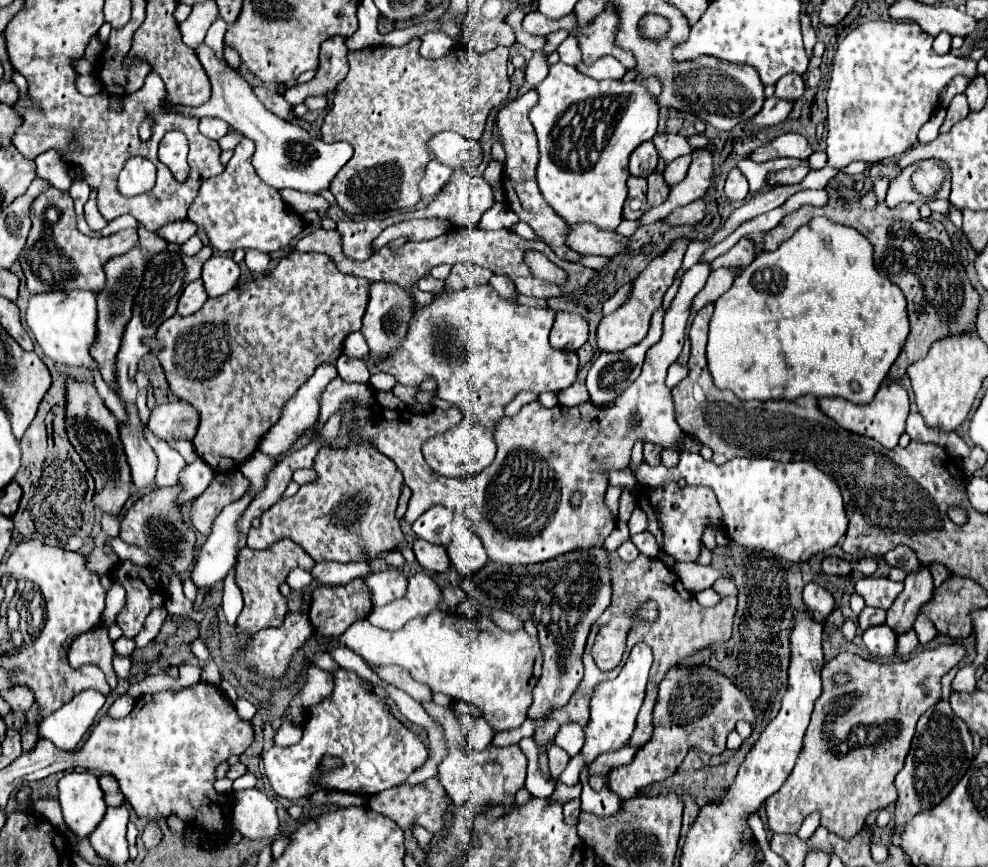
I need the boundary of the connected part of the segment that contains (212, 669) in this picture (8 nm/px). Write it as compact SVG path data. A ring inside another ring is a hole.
M207 660L205 666L203 666L203 674L201 674L201 680L207 682L207 684L219 684L221 682L221 674L219 674L219 668L215 666L213 660Z

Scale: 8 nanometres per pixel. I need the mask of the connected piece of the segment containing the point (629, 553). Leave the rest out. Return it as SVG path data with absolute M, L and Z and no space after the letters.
M630 539L622 543L616 552L621 560L626 562L635 560L635 558L639 555L639 551Z

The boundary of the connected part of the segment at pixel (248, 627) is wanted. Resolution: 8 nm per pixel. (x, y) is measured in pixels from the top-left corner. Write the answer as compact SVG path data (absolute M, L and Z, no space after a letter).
M287 538L275 542L267 550L251 550L251 548L241 550L239 564L237 564L237 584L243 592L245 608L235 622L237 636L243 636L243 634L251 636L259 632L261 628L273 628L273 626L283 624L283 618L287 614L287 600L285 596L281 596L279 586L281 582L285 582L287 574L297 566L311 570L315 566L315 560L299 544Z

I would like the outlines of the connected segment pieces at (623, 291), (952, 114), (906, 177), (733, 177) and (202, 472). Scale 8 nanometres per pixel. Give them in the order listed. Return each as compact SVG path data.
M625 284L623 288L619 288L619 292L615 294L615 296L611 296L605 304L603 304L603 316L607 316L607 314L611 314L615 308L619 308L625 300L627 300L627 296L629 296L629 290L631 290L631 284Z
M957 94L951 104L947 106L947 118L941 126L941 134L945 134L949 128L953 128L953 124L957 124L959 120L963 120L969 114L969 104L967 104L967 96L965 94Z
M911 164L907 168L901 170L901 174L897 178L891 180L889 190L887 190L887 206L895 206L899 202L917 202L921 196L913 190L911 186L911 174L919 168L919 164Z
M733 168L733 170L729 172L729 176L727 176L725 194L727 194L727 198L731 198L731 200L745 200L747 194L749 194L749 184L747 184L745 176L743 176L737 168Z
M197 458L191 464L187 464L179 472L179 484L183 488L183 494L177 496L175 504L177 506L183 506L183 504L195 500L203 492L203 488L209 486L211 480L213 480L213 472L211 472L211 468L201 458Z

